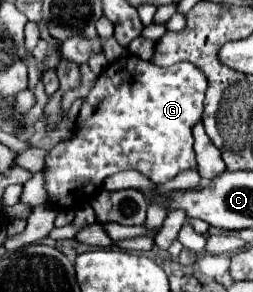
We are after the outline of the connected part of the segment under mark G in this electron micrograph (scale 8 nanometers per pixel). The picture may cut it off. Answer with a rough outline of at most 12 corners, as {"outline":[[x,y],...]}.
{"outline":[[126,55],[44,163],[78,209],[114,173],[196,169],[204,73]]}

